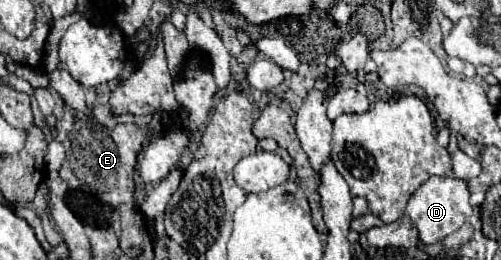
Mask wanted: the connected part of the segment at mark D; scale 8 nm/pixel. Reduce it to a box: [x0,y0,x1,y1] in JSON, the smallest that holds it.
[404,176,472,244]

